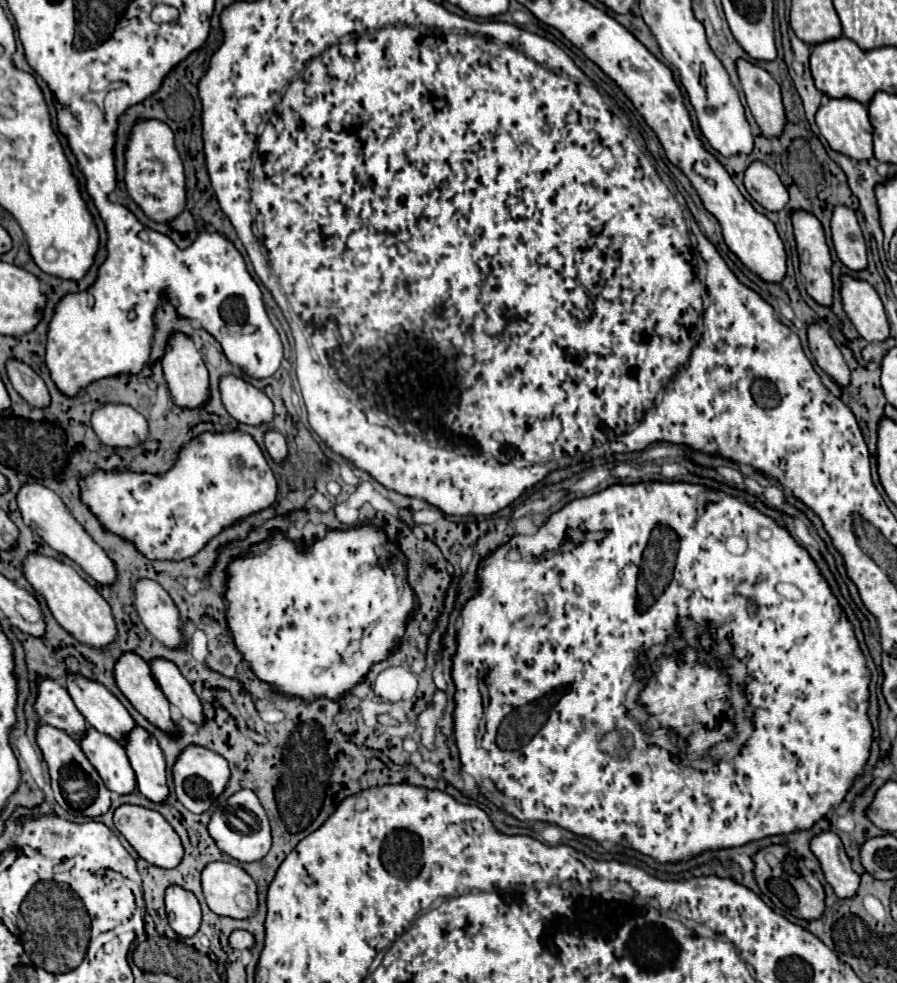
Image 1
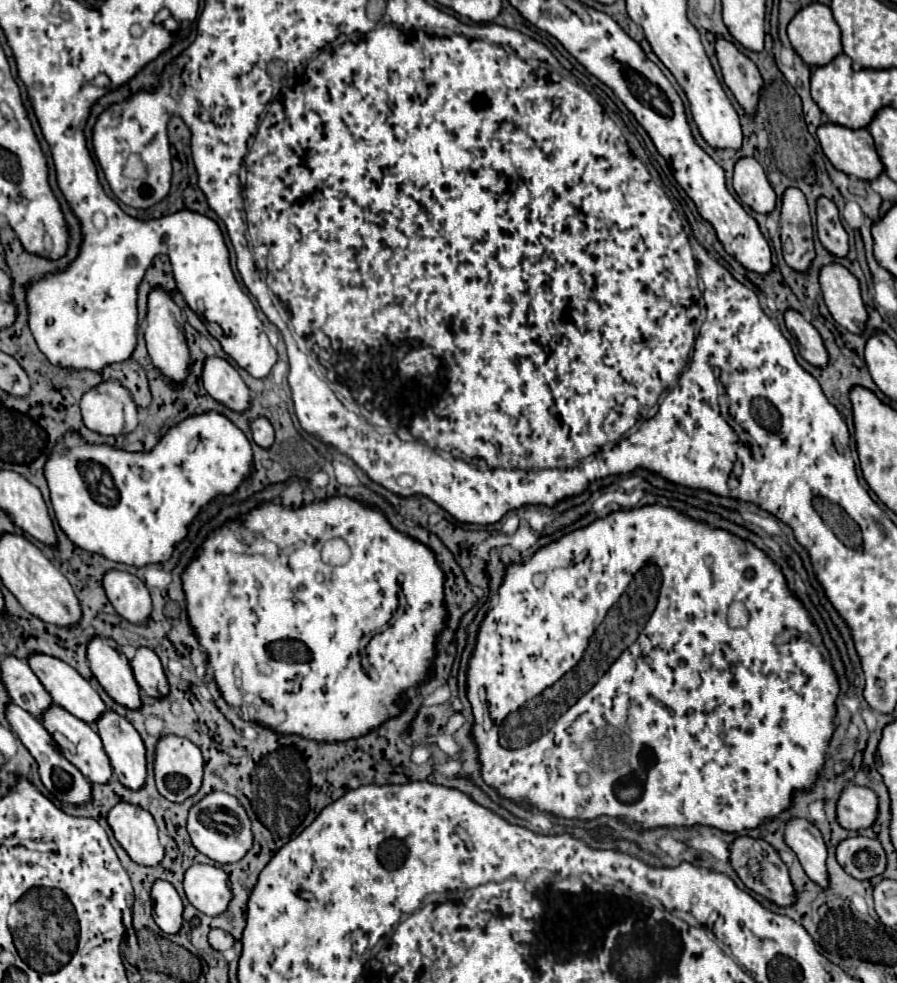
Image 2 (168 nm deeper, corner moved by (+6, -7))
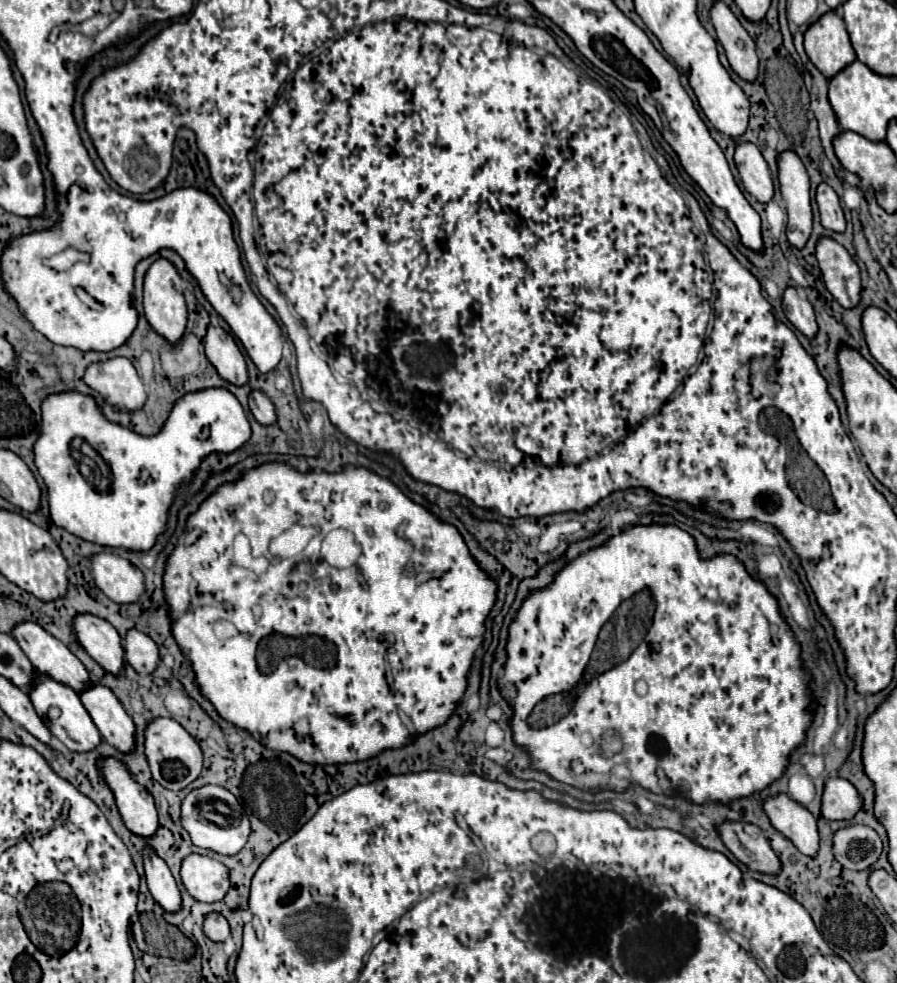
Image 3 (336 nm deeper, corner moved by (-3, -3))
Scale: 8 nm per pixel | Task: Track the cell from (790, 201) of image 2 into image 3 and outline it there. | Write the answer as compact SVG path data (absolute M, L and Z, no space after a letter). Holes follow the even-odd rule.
M793 151L779 155L779 185L781 195L787 201L787 239L793 247L803 249L813 231L811 191L807 171Z

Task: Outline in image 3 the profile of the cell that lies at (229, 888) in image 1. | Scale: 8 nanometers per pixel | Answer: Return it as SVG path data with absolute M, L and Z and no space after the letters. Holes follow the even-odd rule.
M189 855L183 861L181 881L189 895L203 903L223 901L231 887L229 869L205 855Z

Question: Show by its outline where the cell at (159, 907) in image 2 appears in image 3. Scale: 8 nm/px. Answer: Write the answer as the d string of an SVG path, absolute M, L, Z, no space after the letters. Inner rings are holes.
M151 849L143 855L145 859L145 881L149 885L149 891L153 899L167 911L167 913L177 913L181 909L181 893L179 887L165 865L163 859L159 859Z

